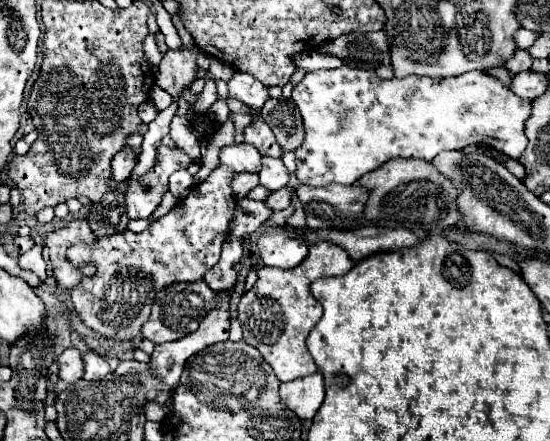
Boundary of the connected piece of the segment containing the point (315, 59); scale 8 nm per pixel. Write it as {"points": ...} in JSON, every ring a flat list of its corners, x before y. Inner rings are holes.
{"points":[[307,52,307,54,295,56,295,64,297,64,297,68,305,68,307,72,317,70,317,68,341,68,343,66,343,62,339,62,337,56,317,54,317,52]]}

